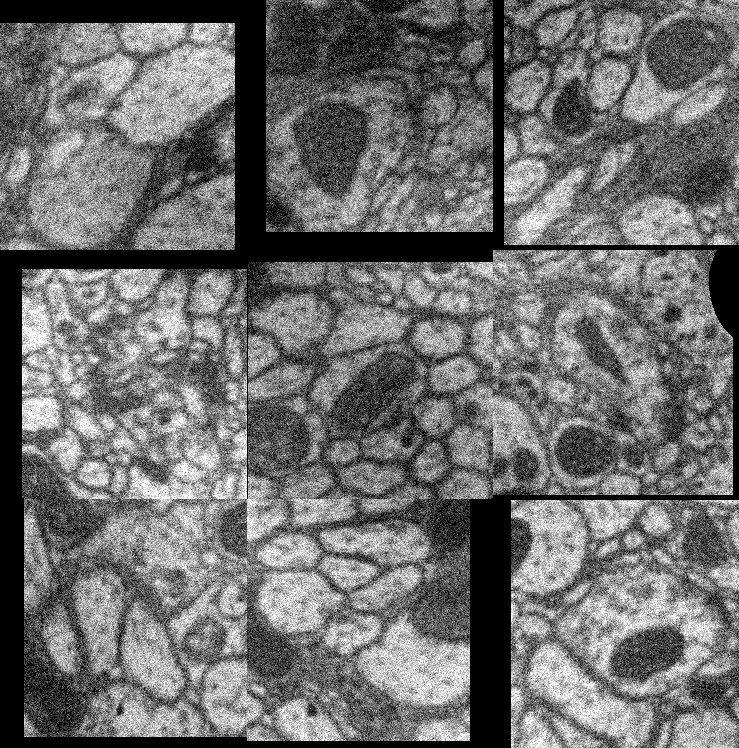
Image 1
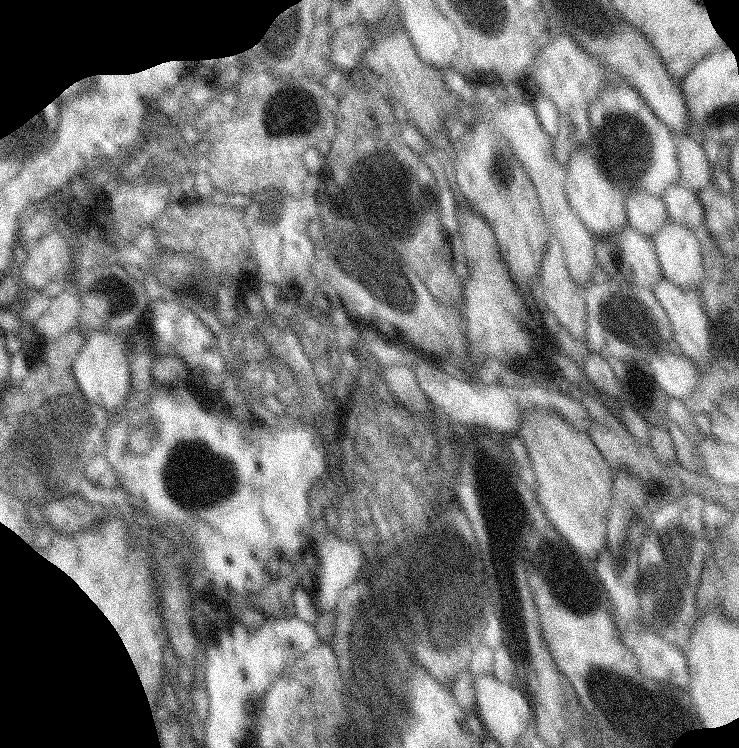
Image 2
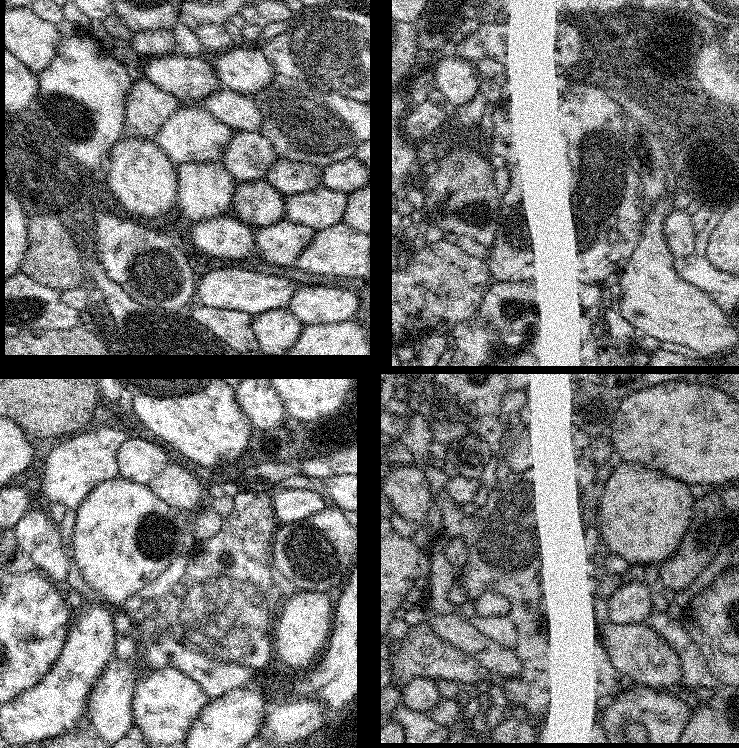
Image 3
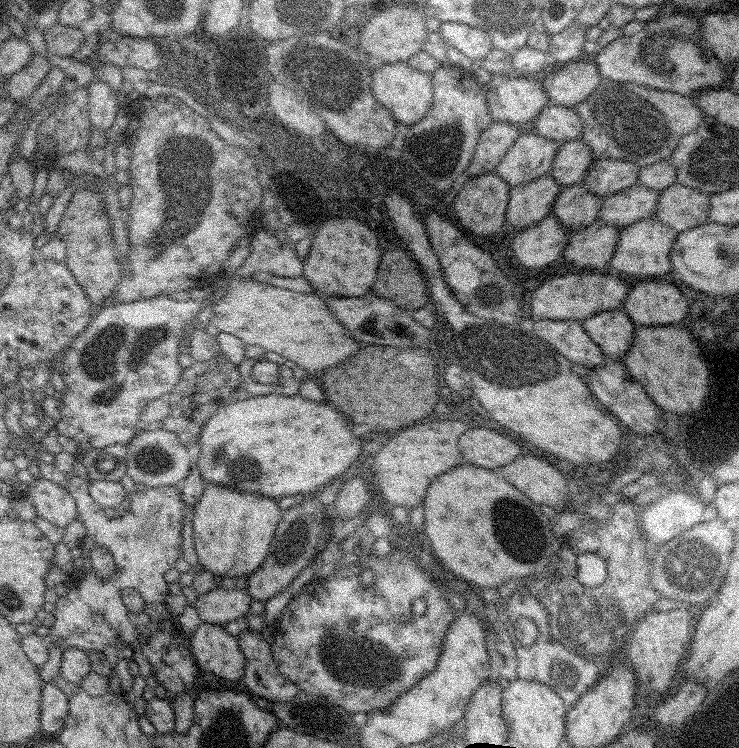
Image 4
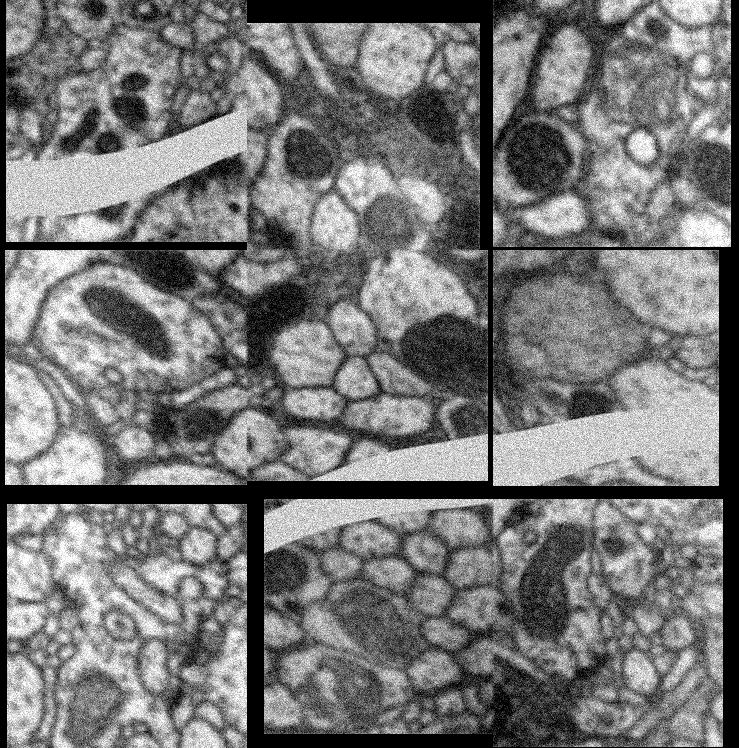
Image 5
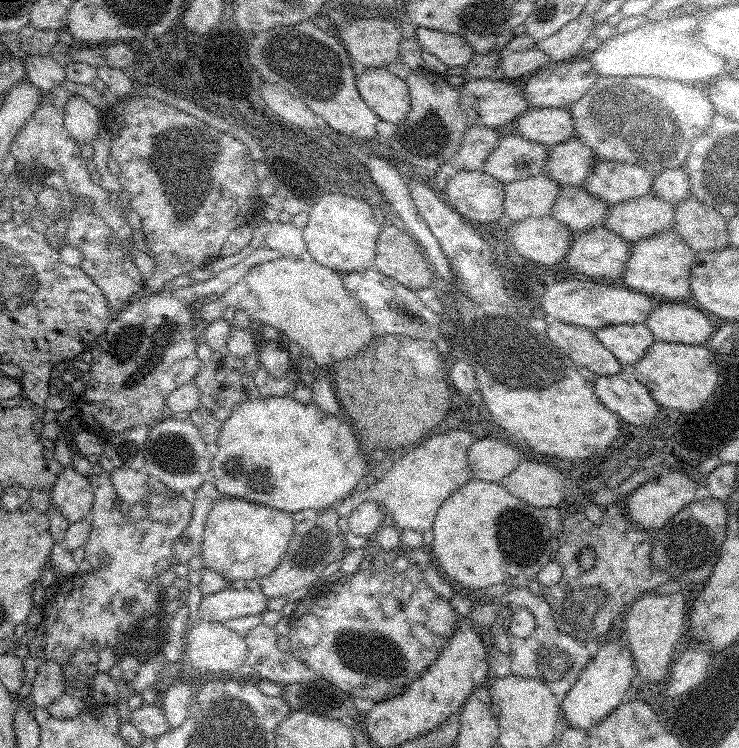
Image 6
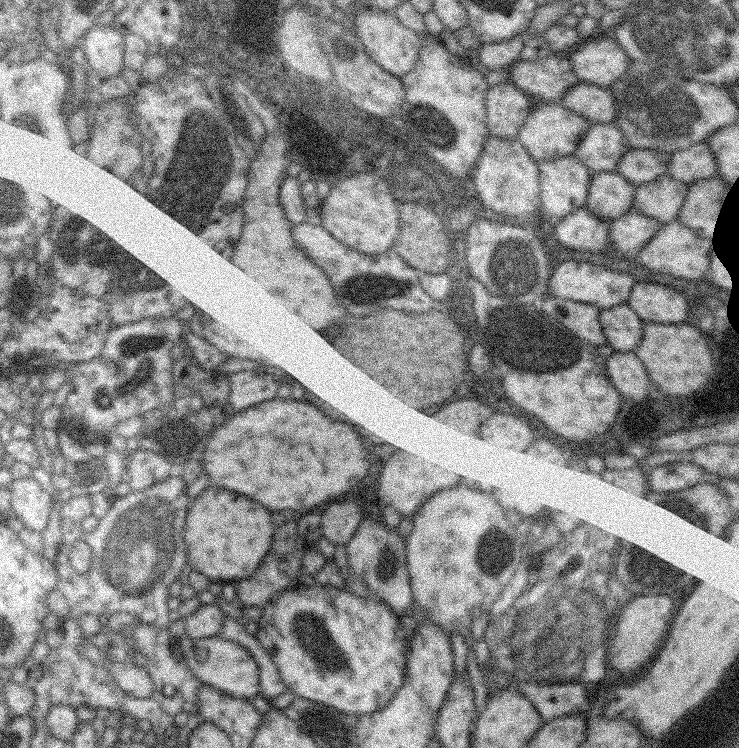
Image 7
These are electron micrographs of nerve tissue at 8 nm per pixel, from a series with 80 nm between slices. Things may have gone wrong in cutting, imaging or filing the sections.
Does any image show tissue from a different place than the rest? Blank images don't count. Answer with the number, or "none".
2

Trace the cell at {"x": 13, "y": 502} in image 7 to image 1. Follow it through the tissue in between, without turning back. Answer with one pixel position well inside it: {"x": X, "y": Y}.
{"x": 212, "y": 287}

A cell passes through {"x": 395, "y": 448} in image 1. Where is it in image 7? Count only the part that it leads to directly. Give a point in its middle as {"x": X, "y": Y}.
{"x": 638, "y": 167}

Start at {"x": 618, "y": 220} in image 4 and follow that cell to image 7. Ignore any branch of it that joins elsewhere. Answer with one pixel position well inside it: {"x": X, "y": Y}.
{"x": 662, "y": 199}

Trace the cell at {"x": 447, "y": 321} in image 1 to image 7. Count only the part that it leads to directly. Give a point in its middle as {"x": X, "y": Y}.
{"x": 600, "y": 61}

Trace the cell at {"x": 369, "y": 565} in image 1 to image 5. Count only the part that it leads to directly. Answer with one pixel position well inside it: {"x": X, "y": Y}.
{"x": 354, "y": 380}

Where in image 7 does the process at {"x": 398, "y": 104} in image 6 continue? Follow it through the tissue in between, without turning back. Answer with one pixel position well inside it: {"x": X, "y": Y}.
{"x": 394, "y": 48}

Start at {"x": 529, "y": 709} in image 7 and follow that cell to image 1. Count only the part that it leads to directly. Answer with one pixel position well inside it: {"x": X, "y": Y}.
{"x": 230, "y": 692}

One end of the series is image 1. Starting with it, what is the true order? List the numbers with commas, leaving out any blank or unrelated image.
1, 6, 4, 5, 3, 7

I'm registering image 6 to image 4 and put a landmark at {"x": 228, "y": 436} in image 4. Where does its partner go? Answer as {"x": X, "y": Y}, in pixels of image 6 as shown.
{"x": 247, "y": 442}

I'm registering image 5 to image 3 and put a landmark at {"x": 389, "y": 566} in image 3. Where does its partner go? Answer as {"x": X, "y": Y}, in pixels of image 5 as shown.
{"x": 227, "y": 679}

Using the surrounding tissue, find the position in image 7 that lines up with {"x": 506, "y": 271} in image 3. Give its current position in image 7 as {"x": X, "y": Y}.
{"x": 125, "y": 311}

